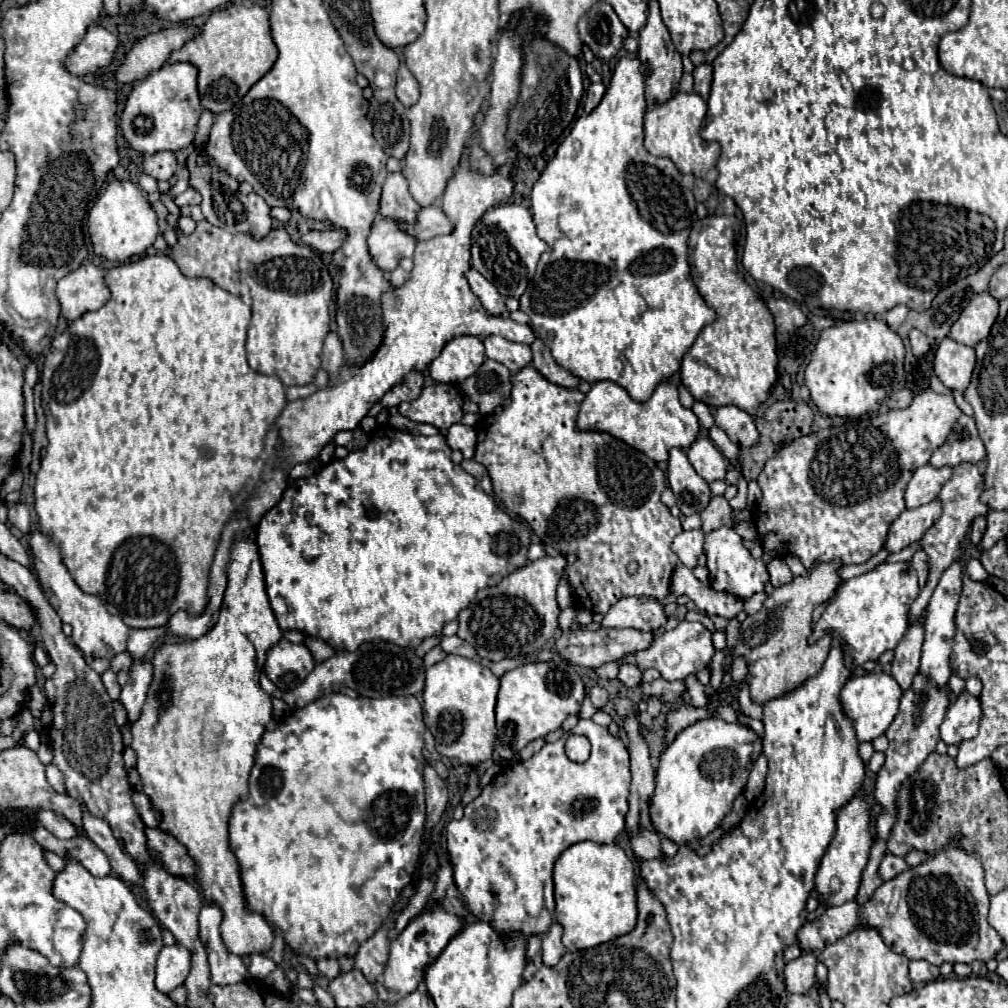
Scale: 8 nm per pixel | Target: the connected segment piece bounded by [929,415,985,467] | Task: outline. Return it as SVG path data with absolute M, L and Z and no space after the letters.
M961 415L947 441L933 453L929 463L933 467L943 467L943 465L955 467L965 461L979 463L983 457L985 457L985 447L983 441L979 439L975 421L967 415Z

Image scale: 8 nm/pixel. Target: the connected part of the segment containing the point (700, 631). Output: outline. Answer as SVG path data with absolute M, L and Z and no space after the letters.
M681 621L675 629L665 631L657 641L653 641L653 645L649 649L637 651L635 659L643 669L655 667L661 671L661 677L667 681L677 681L677 679L685 679L691 673L697 673L701 669L705 669L711 663L715 649L711 645L711 631L707 627L703 627L699 621L691 623L691 621Z

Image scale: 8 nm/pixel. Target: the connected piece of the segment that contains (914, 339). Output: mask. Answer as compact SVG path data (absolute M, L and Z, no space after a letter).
M911 329L909 331L909 341L911 341L911 349L913 349L915 357L923 357L929 351L929 339L927 339L925 333L921 333L917 329Z

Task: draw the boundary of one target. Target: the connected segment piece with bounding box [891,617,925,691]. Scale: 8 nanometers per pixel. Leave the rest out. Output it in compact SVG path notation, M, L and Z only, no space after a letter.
M923 617L917 623L911 623L905 637L895 647L895 659L891 663L891 675L895 675L895 679L903 687L903 691L911 685L911 679L919 671L921 645L923 645L923 625L925 625Z

